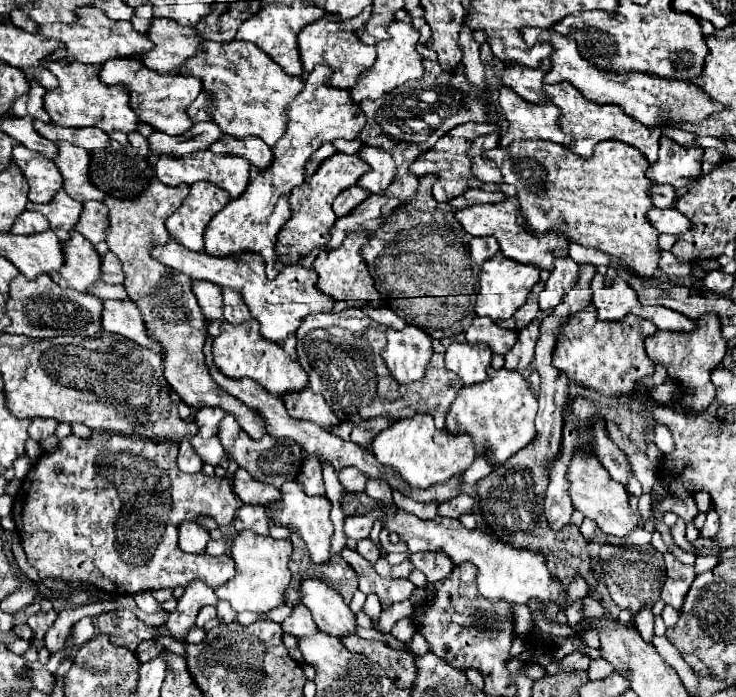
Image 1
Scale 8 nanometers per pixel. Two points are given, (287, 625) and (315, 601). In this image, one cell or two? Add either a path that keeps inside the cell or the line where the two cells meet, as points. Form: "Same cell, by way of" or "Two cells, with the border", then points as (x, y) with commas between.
Two cells, with the border (299, 603), (304, 604), (308, 608), (308, 611), (310, 611), (310, 613), (312, 614), (312, 619), (314, 620), (314, 623), (318, 626), (319, 630)

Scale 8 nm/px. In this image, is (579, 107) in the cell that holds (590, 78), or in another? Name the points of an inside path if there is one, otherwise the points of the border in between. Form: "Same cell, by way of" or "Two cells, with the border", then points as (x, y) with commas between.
Two cells, with the border (546, 84), (567, 81), (574, 87), (577, 87), (578, 91), (590, 101), (599, 104), (613, 103), (615, 106), (622, 108)

